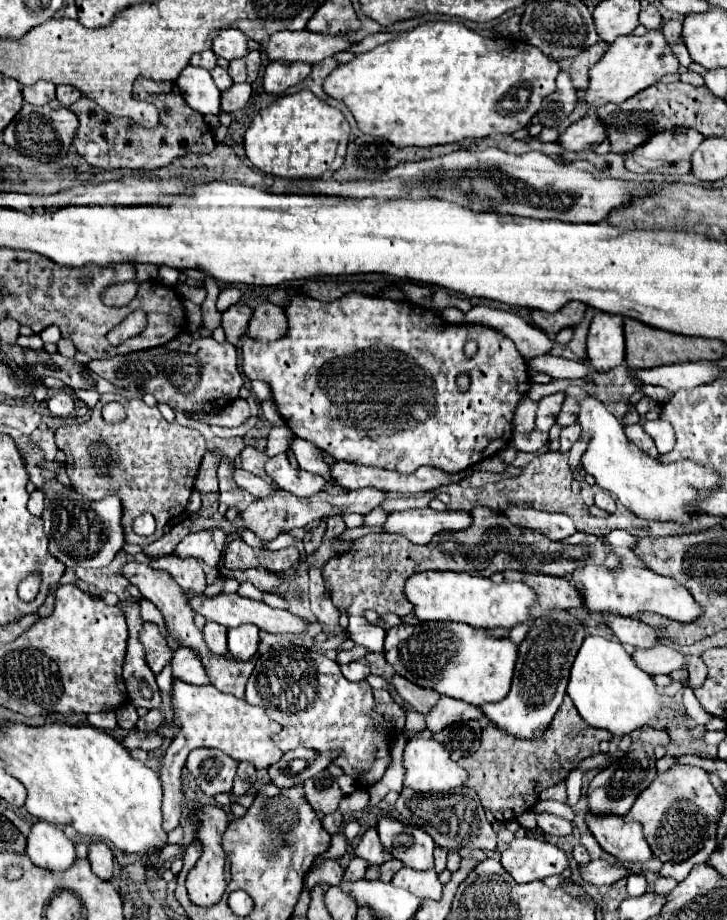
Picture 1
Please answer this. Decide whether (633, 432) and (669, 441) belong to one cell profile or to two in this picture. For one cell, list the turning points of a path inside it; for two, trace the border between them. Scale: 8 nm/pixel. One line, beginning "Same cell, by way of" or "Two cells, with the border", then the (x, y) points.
Two cells, with the border (642, 424), (643, 429), (653, 438), (657, 451), (660, 453), (660, 455)

